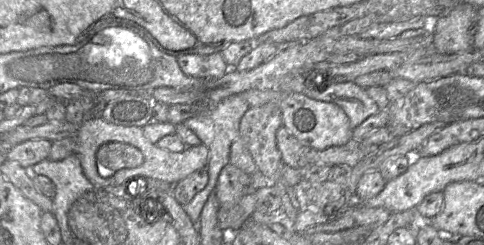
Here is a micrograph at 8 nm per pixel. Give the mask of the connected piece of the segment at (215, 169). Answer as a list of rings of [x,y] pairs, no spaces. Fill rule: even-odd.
[[[231,95],[215,104],[206,105],[206,110],[183,122],[186,127],[199,137],[201,143],[209,150],[209,161],[206,166],[209,174],[208,184],[187,205],[183,206],[184,211],[193,223],[199,222],[202,210],[209,196],[216,188],[221,171],[229,163],[230,148],[233,142],[241,139],[239,131],[240,120],[249,107],[241,95]]]

